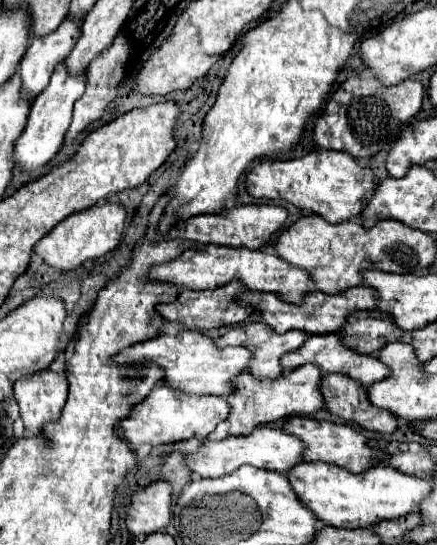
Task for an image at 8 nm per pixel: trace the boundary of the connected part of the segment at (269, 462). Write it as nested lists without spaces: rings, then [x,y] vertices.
[[[257,427],[253,433],[245,437],[227,437],[223,441],[207,441],[199,451],[191,453],[185,463],[191,471],[201,477],[223,477],[237,471],[241,465],[253,465],[259,469],[275,469],[289,471],[295,465],[303,463],[305,443],[299,437],[291,437],[291,433],[277,427]]]

